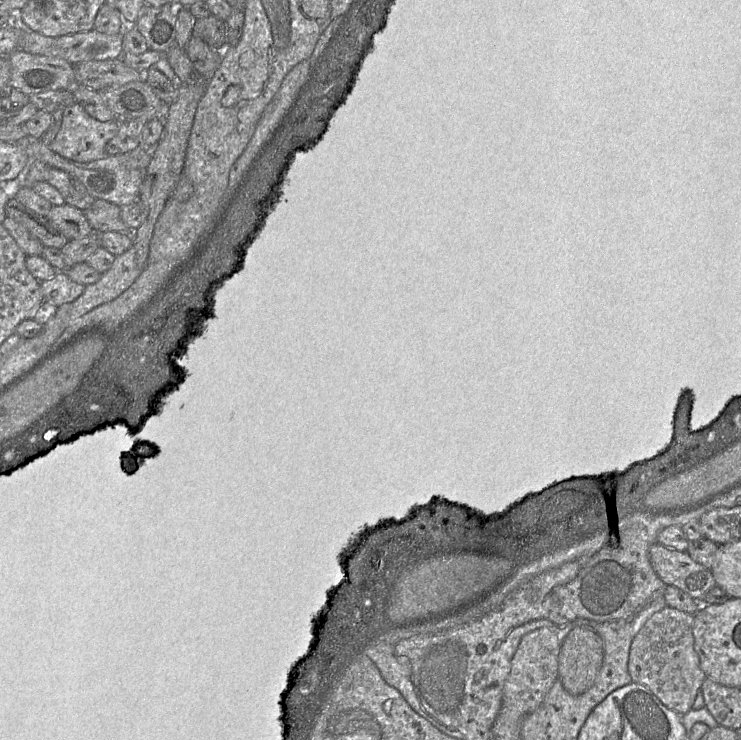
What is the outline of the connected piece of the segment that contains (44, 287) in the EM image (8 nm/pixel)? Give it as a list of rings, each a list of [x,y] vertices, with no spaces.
[[[58,271],[53,277],[40,281],[43,301],[57,307],[75,300],[82,294],[84,288],[84,285],[70,279],[65,271]]]

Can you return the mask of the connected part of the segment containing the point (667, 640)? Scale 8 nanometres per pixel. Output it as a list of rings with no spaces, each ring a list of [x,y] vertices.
[[[671,607],[653,614],[633,638],[627,663],[633,683],[647,687],[669,710],[684,715],[692,709],[706,676],[694,649],[694,615]]]

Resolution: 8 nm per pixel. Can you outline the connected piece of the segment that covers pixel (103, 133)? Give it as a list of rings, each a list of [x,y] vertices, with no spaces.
[[[77,102],[64,107],[61,127],[49,144],[58,155],[73,162],[87,163],[107,157],[105,147],[118,133],[120,123],[116,120],[101,122],[90,116],[83,106]]]

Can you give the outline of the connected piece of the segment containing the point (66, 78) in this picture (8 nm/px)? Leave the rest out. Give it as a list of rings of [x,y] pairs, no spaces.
[[[17,49],[8,59],[11,64],[9,88],[18,89],[27,96],[51,90],[72,89],[76,85],[74,65],[59,57],[30,54]]]

